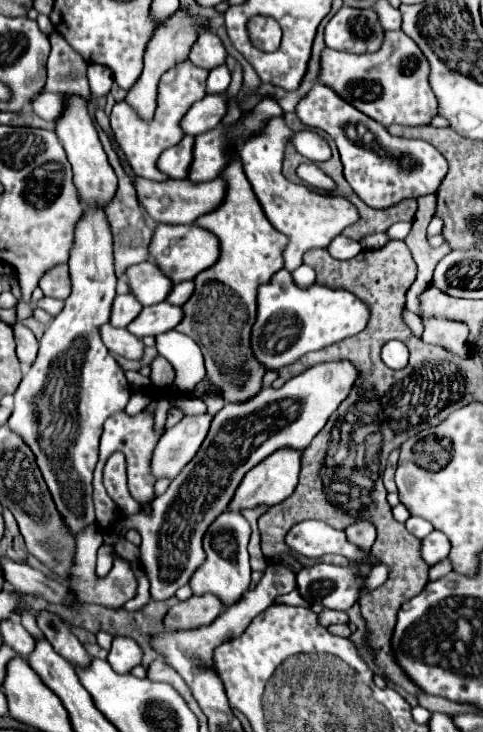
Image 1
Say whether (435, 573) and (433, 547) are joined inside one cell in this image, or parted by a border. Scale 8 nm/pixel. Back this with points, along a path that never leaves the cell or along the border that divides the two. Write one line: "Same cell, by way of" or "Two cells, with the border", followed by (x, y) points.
Two cells, with the border (430, 567), (434, 566), (435, 564), (438, 564), (439, 562), (441, 562), (441, 560), (445, 561), (446, 559), (448, 559)

